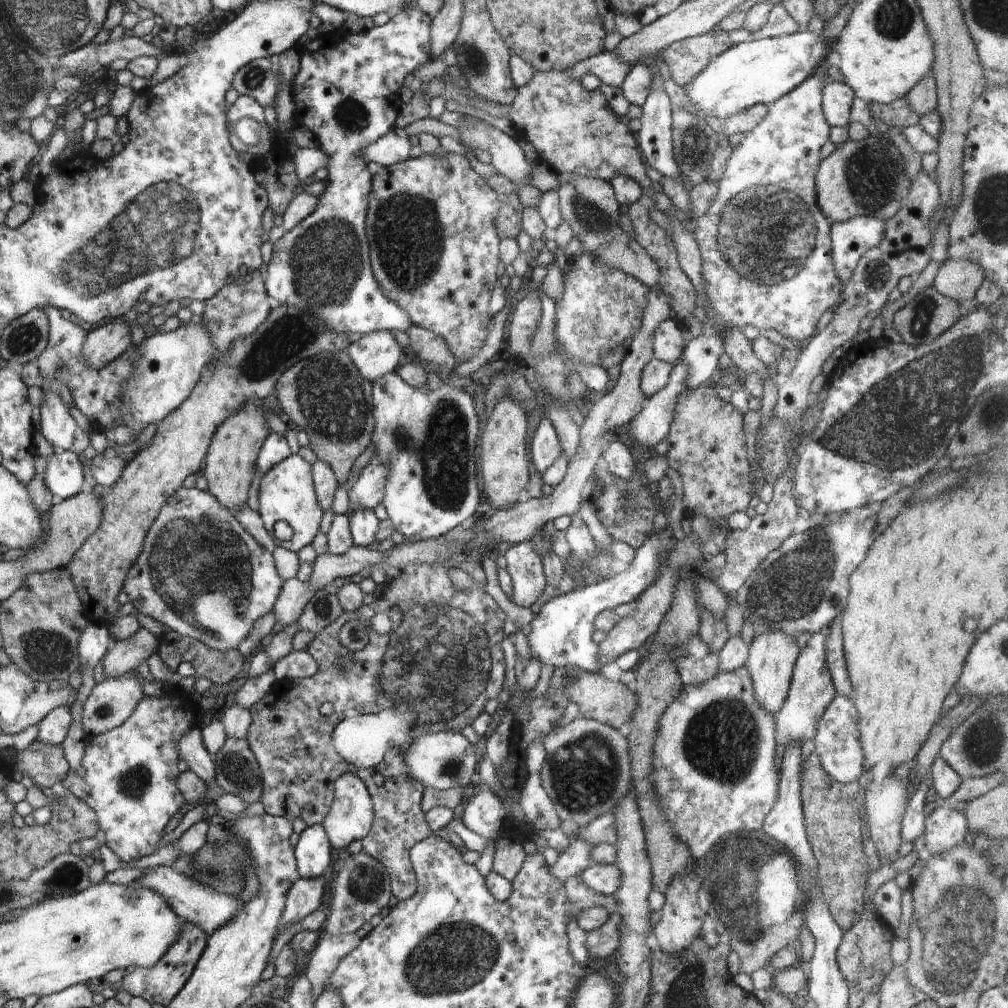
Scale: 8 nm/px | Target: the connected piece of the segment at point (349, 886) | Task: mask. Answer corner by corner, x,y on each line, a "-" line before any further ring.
364,852
349,856
333,884
334,898
330,906
330,916
324,924
324,929
330,936
355,933
362,924
380,913
392,896
388,871
381,862

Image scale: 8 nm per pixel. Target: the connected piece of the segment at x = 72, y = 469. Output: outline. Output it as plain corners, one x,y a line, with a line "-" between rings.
68,449
67,451
55,450
53,455
47,458
48,466
42,473
42,478
51,490
54,502
62,502
81,492
84,470
78,457

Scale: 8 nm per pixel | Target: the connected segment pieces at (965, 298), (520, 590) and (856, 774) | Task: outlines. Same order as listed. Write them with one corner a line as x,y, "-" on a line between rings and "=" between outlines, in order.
948,258
940,265
933,285
940,294
956,302
968,302
975,298
985,278
983,268
974,261
=
525,540
509,545
504,558
505,569
512,581
511,602
536,608
536,600
543,594
546,579
541,556
533,547
533,542
=
836,695
824,711
817,726
815,752
820,757
821,765
834,780
844,784
858,781
865,770
858,718
852,700
842,695

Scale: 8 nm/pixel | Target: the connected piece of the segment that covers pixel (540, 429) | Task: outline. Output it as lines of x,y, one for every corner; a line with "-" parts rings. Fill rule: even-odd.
548,416
537,422
529,438
530,463
538,474
542,474
556,459
562,455
558,435

